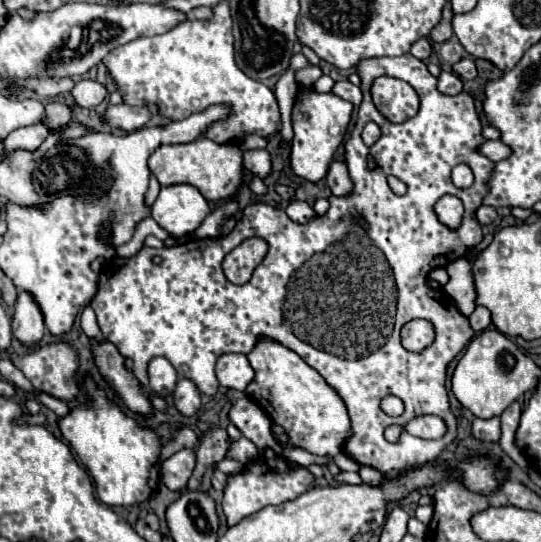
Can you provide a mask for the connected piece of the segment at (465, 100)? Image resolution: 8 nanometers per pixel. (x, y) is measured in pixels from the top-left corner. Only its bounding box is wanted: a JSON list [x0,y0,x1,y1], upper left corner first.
[91,54,495,476]

